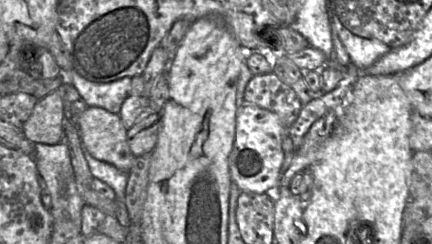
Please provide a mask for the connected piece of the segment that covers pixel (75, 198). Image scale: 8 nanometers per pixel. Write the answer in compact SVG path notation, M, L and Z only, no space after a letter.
M34 144L32 157L38 174L45 181L52 207L66 209L77 227L81 227L81 211L85 201L77 190L67 144Z

